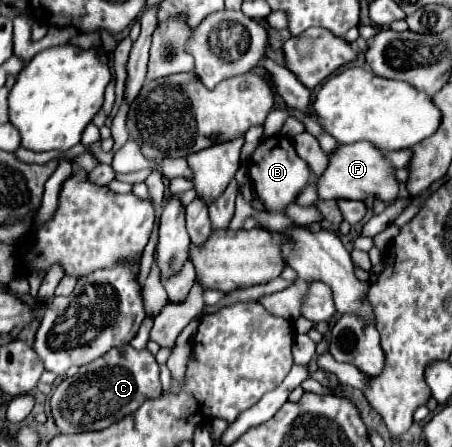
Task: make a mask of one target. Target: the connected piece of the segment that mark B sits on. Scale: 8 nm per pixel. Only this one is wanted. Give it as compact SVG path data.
M275 134L265 138L253 152L249 162L249 178L269 212L281 212L285 206L295 202L299 190L309 182L309 166L297 156L289 138Z

